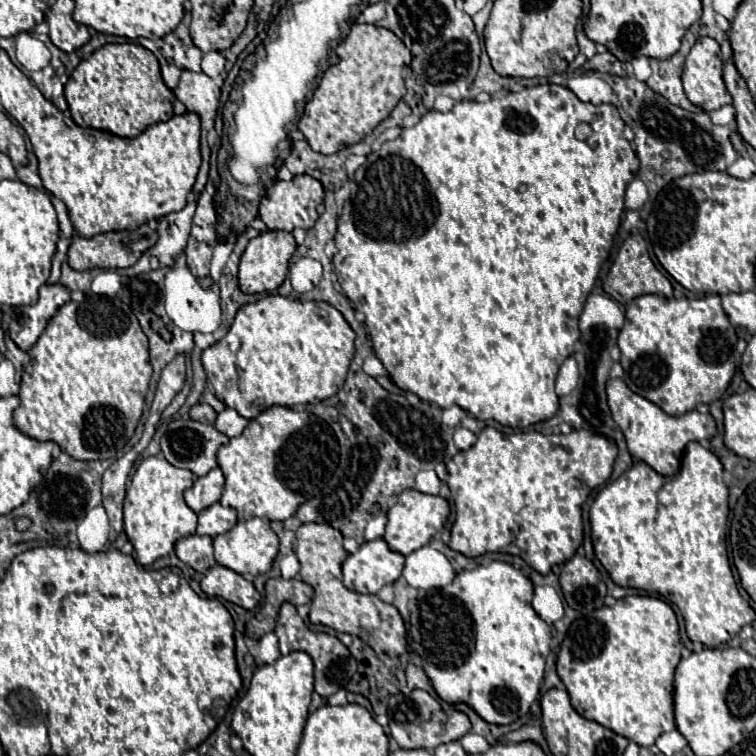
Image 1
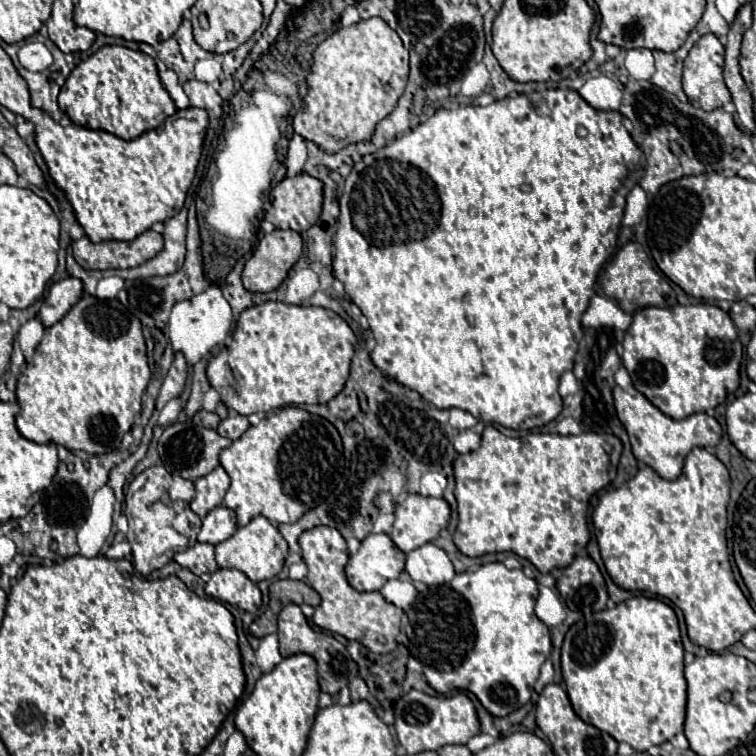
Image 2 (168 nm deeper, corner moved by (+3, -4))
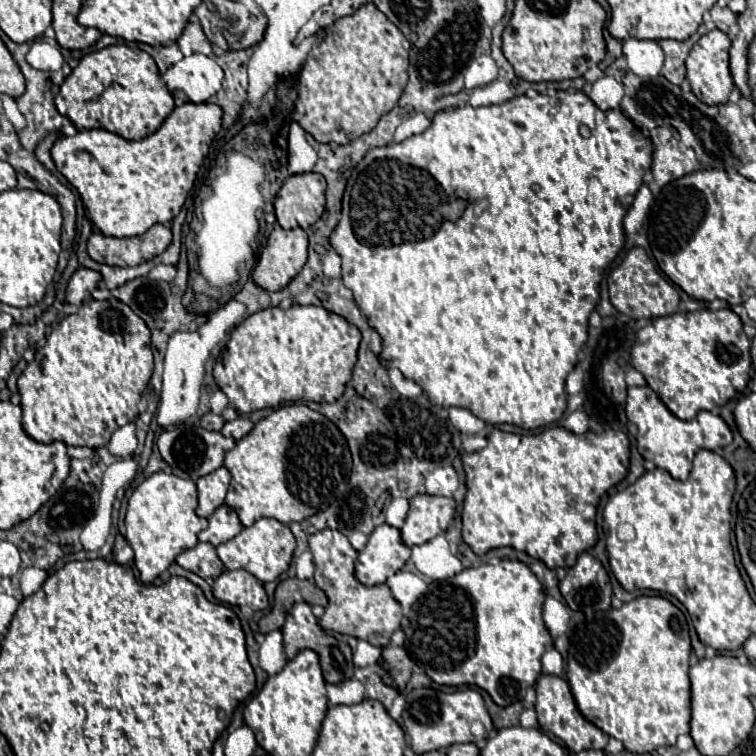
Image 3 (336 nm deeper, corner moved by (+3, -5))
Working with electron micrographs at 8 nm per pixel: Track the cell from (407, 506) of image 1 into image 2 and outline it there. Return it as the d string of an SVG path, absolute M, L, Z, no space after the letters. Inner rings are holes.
M407 495L405 501L395 507L395 523L391 531L393 543L409 553L429 541L433 541L441 529L447 527L451 507L445 499Z

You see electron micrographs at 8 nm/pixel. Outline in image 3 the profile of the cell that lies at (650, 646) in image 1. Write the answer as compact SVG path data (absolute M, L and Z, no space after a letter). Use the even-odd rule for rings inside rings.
M639 596L617 610L611 608L573 628L565 676L579 712L589 722L621 740L629 752L645 754L659 746L675 744L679 734L689 732L689 654L689 630L681 610L661 596ZM671 618L677 618L679 630L671 628Z

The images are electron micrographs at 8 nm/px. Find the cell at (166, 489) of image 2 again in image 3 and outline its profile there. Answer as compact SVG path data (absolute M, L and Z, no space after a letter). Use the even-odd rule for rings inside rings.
M155 472L143 480L131 494L127 504L127 542L135 552L135 566L139 570L141 582L153 582L161 572L165 572L181 554L197 544L197 534L207 526L205 518L195 514L197 488L193 480L183 480L175 474Z

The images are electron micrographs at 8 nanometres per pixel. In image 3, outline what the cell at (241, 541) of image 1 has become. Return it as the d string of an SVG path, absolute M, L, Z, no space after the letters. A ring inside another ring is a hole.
M261 518L253 526L243 528L241 534L231 538L229 542L223 542L217 546L217 556L223 562L227 570L247 570L251 572L259 582L273 582L277 580L287 568L293 558L295 550L295 538L287 524L281 524L275 518Z

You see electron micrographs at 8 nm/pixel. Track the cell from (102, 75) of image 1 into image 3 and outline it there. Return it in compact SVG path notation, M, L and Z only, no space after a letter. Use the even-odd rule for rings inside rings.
M125 44L107 46L83 56L77 68L65 78L55 106L79 130L103 128L125 140L141 140L153 134L175 108L155 60L147 52Z

